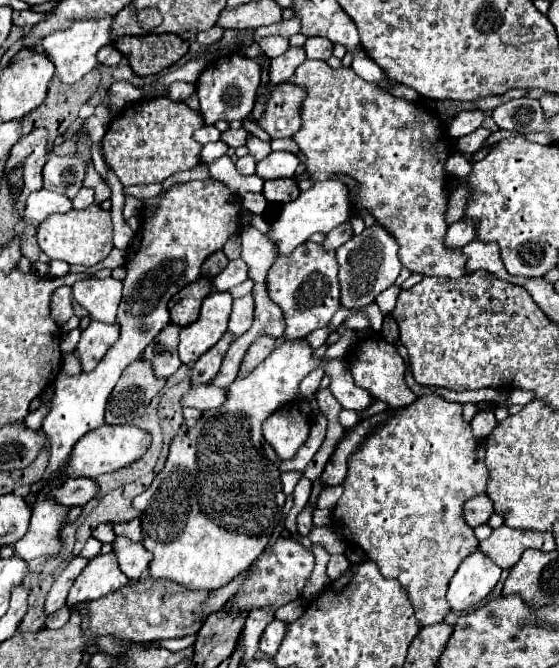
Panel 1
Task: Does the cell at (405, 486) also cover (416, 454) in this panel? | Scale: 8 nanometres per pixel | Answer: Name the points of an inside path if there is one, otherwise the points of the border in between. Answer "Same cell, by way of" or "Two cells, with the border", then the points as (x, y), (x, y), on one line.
Same cell, by way of (411, 470)

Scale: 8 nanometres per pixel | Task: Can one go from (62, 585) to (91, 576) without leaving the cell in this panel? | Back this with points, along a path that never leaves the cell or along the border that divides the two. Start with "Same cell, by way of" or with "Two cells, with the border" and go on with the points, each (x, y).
Two cells, with the border (65, 606), (68, 593), (76, 577), (84, 570), (89, 560)

